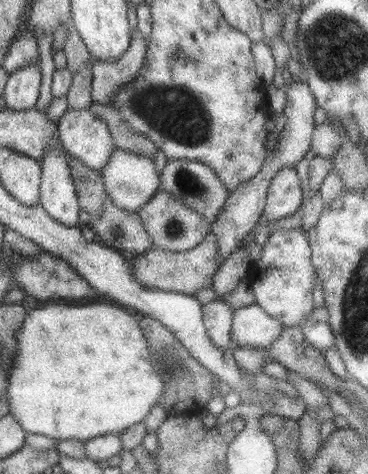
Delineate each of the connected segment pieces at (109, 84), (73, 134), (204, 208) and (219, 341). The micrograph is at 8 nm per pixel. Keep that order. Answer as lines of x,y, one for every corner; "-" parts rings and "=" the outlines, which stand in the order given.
135,31
130,34
127,49
115,60
93,60
90,100
107,105
117,88
135,78
144,63
146,42
=
76,109
67,112
55,122
57,127
57,139
62,150
67,153
71,159
78,160
87,168
101,171
101,168
107,164
111,150
116,148
111,140
111,133
103,121
95,117
93,112
87,109
=
167,160
161,167
159,178
159,190
169,192
173,198
183,202
187,208
199,213
209,224
215,221
215,216
219,214
229,195
229,191
220,180
217,180
217,176
211,172
211,169
197,161
=
226,299
212,300
202,305
202,323
211,341
217,348
230,348
232,313

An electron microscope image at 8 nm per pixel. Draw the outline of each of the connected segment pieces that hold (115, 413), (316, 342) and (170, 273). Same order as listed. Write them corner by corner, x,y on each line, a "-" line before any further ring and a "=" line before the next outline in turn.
97,303
81,306
45,305
42,308
25,312
19,328
15,330
15,358
13,358
13,364
9,368
4,396
8,404
9,415
15,418
17,424
25,431
25,434
40,434
55,441
71,439
83,443
87,439
95,438
96,436
122,433
133,424
142,422
148,410
153,408
162,392
163,381
159,379
158,372
155,372
149,360
147,343
145,343
143,338
141,327
139,327
138,318
126,308
=
287,229
273,231
261,247
259,258
252,260
248,278
254,279
255,304
258,304
269,316
277,319
284,327
297,326
302,330
305,340
319,352
334,346
335,336
325,323
307,319
313,310
311,288
316,279
310,259
310,246
306,231
=
208,233
197,246
183,252
169,252
150,249
144,254
136,255
129,261
133,278
143,288
153,288
163,292
183,293
195,296
200,288
209,288
211,278
219,266
215,236

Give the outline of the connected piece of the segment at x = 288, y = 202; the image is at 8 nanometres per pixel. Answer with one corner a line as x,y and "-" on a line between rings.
281,168
269,181
260,218
281,220
291,216
301,206
301,189
294,168

